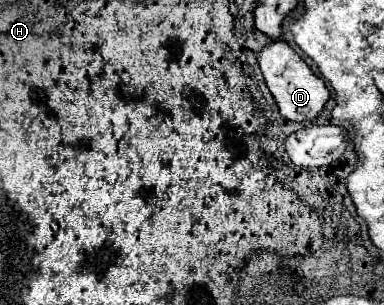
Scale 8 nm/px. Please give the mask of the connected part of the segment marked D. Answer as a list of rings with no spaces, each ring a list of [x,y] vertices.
[[[271,41],[257,57],[259,67],[263,71],[263,77],[267,81],[267,87],[271,95],[275,97],[279,111],[285,119],[297,121],[297,123],[313,123],[321,111],[325,109],[325,103],[329,101],[329,91],[319,79],[311,67],[285,43],[285,41]]]

